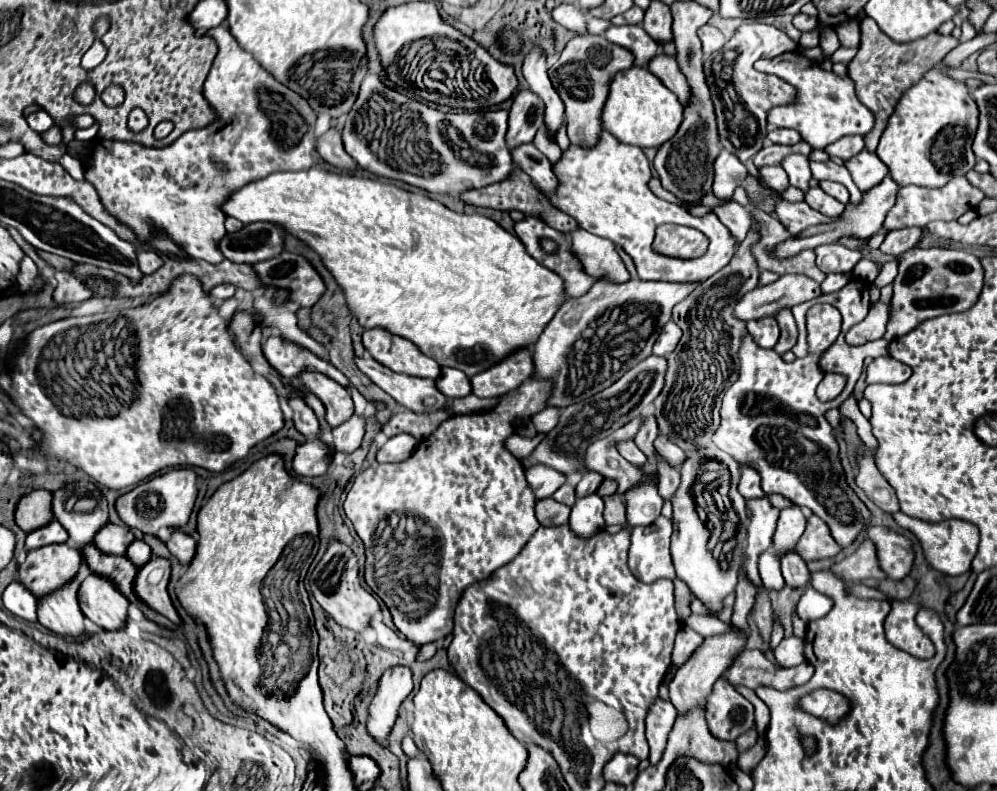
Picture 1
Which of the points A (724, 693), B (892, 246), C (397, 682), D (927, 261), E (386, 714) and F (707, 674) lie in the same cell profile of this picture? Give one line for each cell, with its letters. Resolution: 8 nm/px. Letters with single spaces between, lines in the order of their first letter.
A
B
C E
D
F

